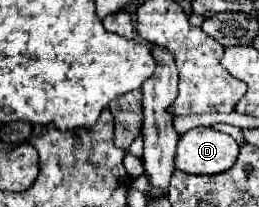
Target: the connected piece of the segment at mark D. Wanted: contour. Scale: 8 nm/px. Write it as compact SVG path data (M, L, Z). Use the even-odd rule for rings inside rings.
M212 127L186 131L178 141L176 167L194 175L216 175L228 171L240 153L240 145Z

